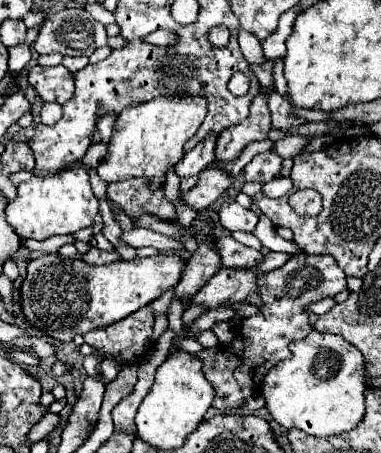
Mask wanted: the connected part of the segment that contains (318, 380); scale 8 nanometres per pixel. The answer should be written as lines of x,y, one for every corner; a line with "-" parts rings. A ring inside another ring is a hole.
313,329
305,339
289,345
293,357
277,363
263,379
261,393
271,417
283,427
299,427
309,435
345,433
365,413
365,357
341,335

